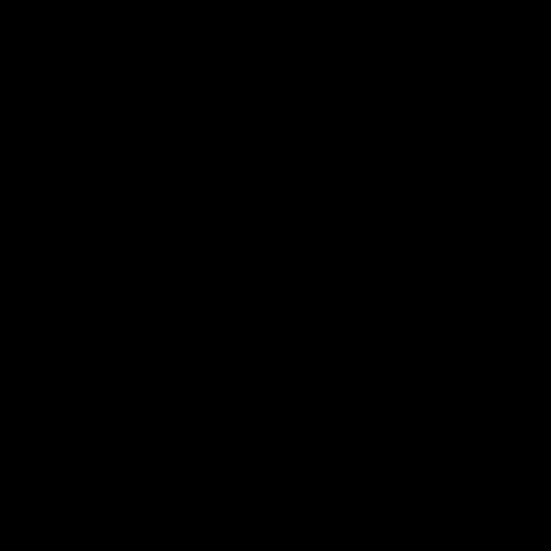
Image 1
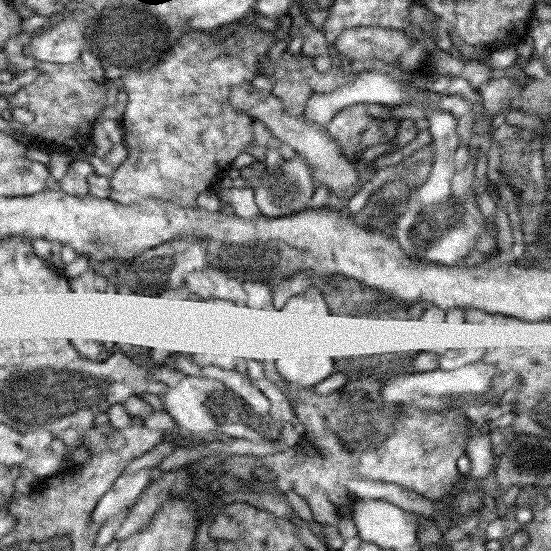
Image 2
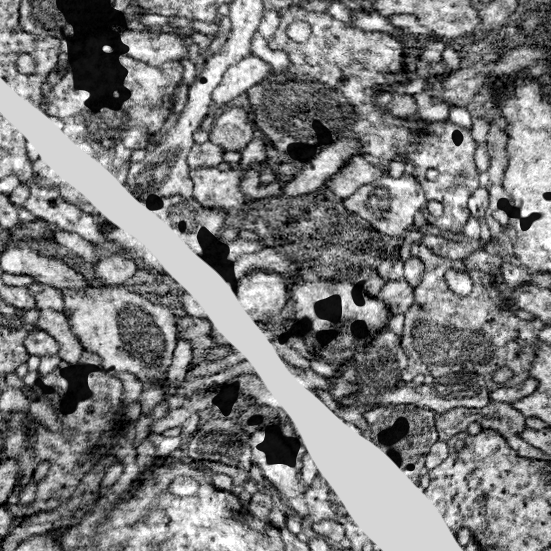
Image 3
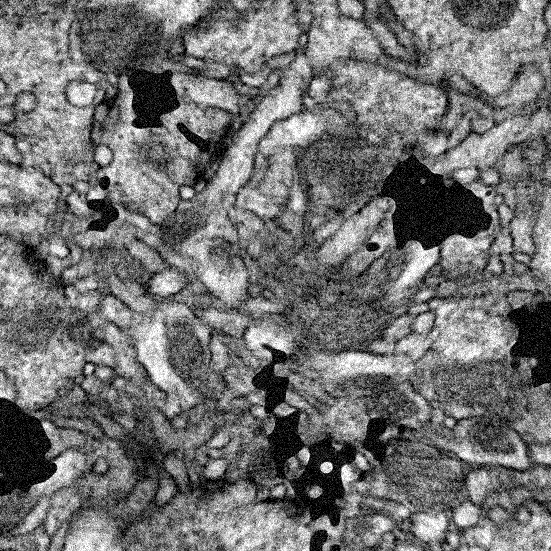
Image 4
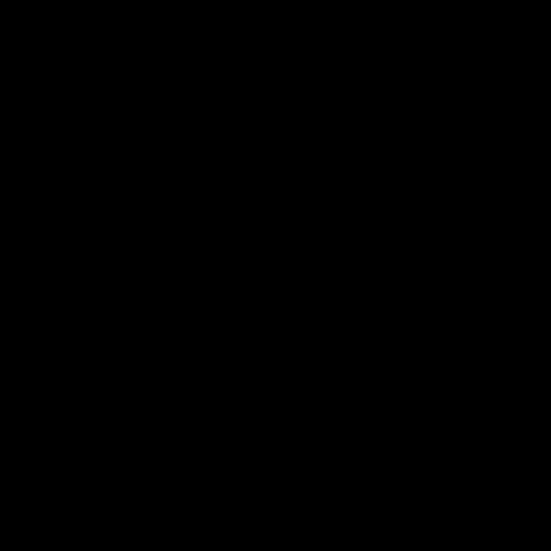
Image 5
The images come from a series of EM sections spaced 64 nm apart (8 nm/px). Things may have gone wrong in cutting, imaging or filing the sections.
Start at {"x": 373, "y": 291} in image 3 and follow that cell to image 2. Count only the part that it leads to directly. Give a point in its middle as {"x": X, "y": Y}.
{"x": 427, "y": 362}

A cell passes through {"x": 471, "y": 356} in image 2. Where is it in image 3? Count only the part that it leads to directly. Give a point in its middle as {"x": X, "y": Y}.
{"x": 398, "y": 298}

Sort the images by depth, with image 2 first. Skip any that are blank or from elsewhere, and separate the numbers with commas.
2, 4, 3

